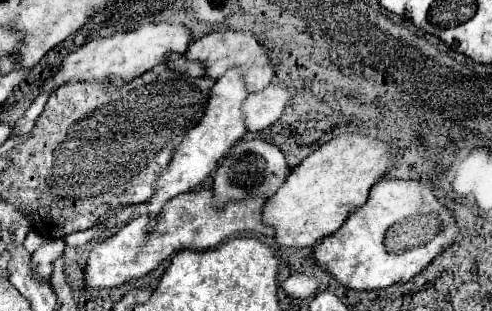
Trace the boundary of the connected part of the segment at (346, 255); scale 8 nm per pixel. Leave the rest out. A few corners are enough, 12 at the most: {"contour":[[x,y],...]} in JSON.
{"contour":[[380,178],[314,244],[346,288],[410,280],[458,226],[422,182]]}

